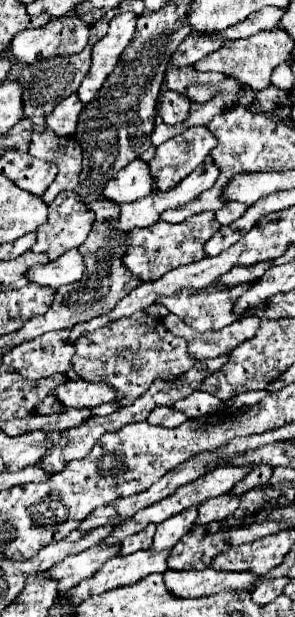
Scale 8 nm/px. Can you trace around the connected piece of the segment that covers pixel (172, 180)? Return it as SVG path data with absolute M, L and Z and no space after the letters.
M205 125L189 127L185 133L171 137L157 147L155 157L149 161L151 173L157 181L155 191L175 187L187 175L187 153L195 153L195 147L203 143L215 143L215 135Z

